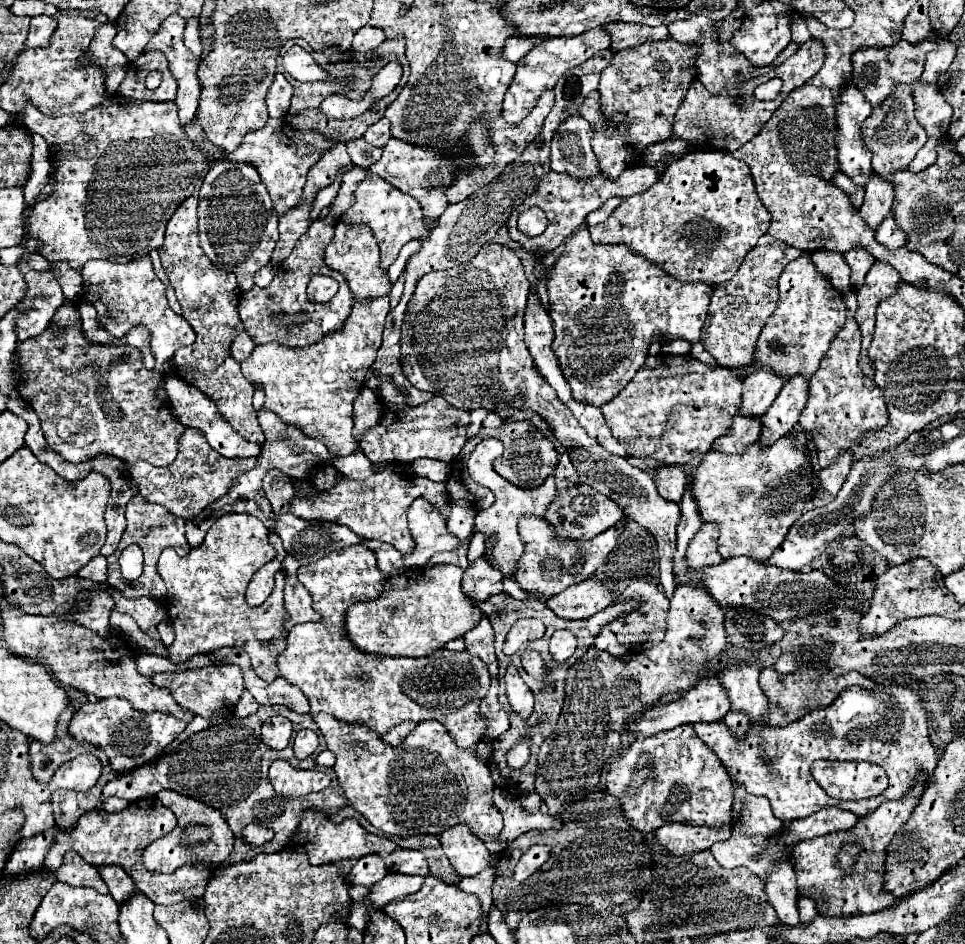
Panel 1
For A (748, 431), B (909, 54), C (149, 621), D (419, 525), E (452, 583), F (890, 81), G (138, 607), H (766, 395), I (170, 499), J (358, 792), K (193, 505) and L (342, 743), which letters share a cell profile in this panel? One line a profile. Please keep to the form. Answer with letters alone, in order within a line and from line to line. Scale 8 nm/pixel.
A
B F
C G
D
E
H
I K
J L

